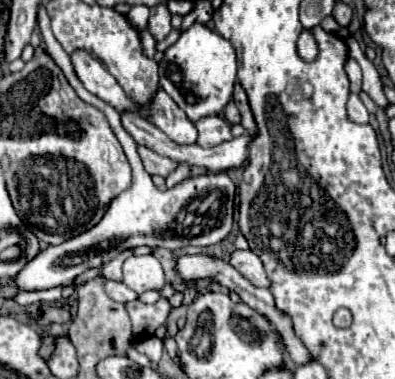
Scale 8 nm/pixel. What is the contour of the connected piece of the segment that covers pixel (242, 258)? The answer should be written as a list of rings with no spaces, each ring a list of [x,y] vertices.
[[[235,250],[231,254],[231,266],[237,268],[253,286],[259,286],[259,288],[269,288],[271,286],[271,280],[265,274],[263,262],[255,252]]]

